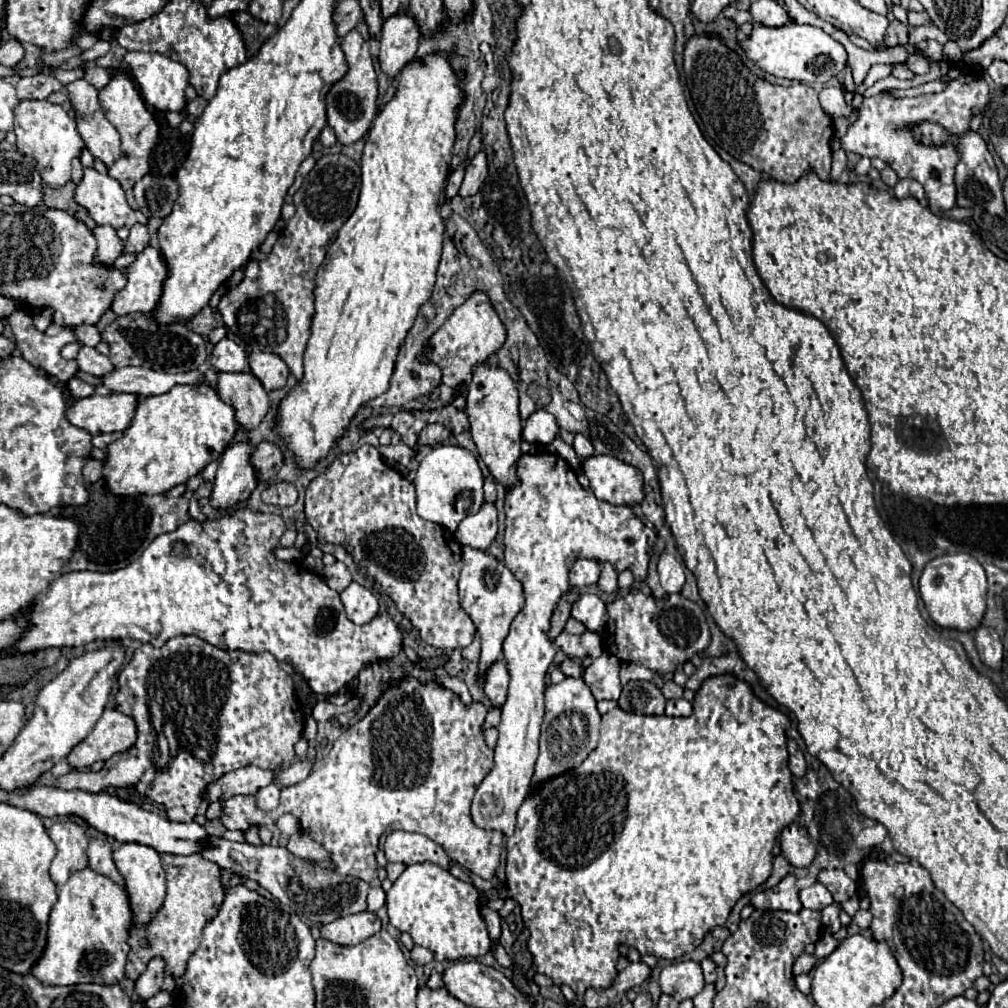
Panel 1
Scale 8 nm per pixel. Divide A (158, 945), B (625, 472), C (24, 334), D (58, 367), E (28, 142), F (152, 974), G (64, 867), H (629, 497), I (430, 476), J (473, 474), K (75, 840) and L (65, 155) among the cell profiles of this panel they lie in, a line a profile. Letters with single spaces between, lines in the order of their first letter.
A
B H
C D
E L
F
G K
I J

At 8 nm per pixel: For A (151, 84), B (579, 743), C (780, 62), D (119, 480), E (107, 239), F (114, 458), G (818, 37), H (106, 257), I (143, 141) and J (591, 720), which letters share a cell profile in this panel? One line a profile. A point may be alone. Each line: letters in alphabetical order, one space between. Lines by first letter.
A
B J
C G
D F
E H
I

